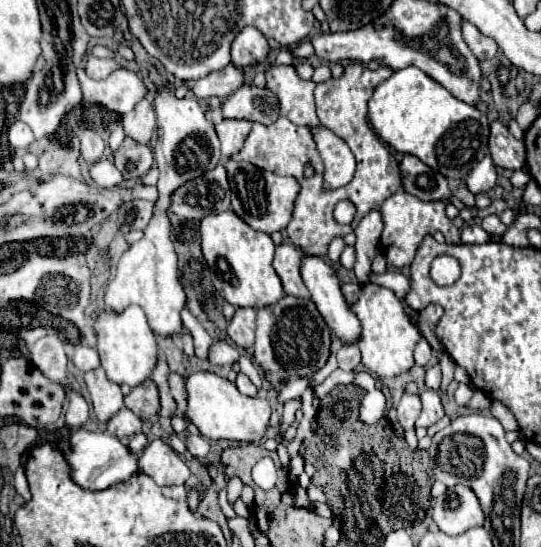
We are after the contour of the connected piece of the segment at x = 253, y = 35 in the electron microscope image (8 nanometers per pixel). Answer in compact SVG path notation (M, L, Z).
M244 26L236 34L232 48L230 48L232 64L238 68L246 68L256 62L264 62L268 56L268 50L270 50L270 46L268 46L266 38L262 36L262 32L256 30L254 26Z

